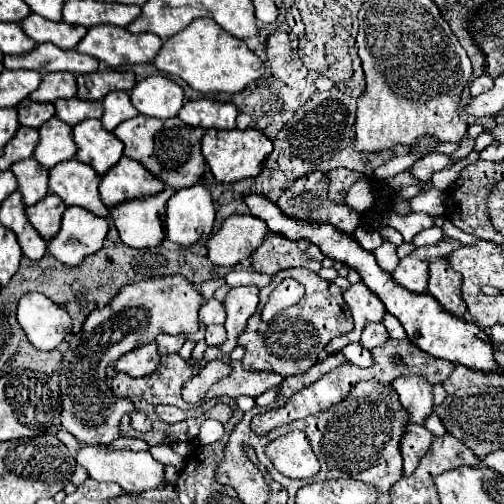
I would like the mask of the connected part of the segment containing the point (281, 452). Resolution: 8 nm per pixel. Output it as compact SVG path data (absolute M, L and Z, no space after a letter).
M300 430L288 432L270 442L268 458L280 473L291 479L312 478L320 468L306 434Z

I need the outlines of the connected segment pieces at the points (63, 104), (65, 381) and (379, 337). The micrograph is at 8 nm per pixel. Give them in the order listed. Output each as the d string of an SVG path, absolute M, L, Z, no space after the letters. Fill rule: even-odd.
M68 98L68 100L56 100L54 106L56 106L56 116L70 126L76 126L78 122L88 118L102 118L104 114L102 102L94 102L94 100Z
M182 274L160 276L142 282L124 286L116 298L106 306L96 308L84 322L82 332L74 334L64 352L64 362L60 364L60 388L64 390L64 414L62 426L74 434L82 444L98 446L108 444L118 434L120 418L134 410L124 398L112 398L108 390L106 368L136 346L152 342L158 334L192 334L198 330L198 310L202 308L204 298L194 288L194 284Z
M376 322L376 324L368 324L368 326L364 328L360 342L362 342L364 348L372 350L372 348L384 344L386 340L388 340L388 332L386 332L384 324L382 324L382 322Z

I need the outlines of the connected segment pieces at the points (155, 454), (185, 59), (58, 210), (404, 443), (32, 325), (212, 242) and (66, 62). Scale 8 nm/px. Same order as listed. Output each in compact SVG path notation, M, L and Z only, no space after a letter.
M152 446L150 454L152 454L152 458L156 458L158 462L162 462L166 466L170 464L170 466L176 466L178 470L182 470L182 466L186 466L186 458L176 454L170 446Z
M200 18L188 24L182 32L168 38L158 52L154 66L164 72L182 78L190 88L206 92L242 92L250 82L264 74L262 60L246 46L244 40L224 32L214 20Z
M48 194L38 204L26 208L30 224L38 230L38 234L48 242L52 240L60 230L60 220L66 210L66 204L56 194Z
M406 424L404 436L400 440L400 452L404 460L404 476L410 476L416 468L420 458L428 452L428 446L432 444L432 434L424 426Z
M26 294L18 304L18 322L38 350L54 350L72 332L68 312L44 294Z
M228 216L206 244L208 258L218 266L236 266L262 244L266 232L268 226L256 216Z
M38 44L32 52L20 56L4 56L4 66L8 70L36 70L40 74L48 72L72 72L86 74L98 70L98 60L76 50L62 50L54 44Z

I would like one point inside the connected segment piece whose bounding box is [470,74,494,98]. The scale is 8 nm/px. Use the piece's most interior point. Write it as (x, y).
(484, 83)

